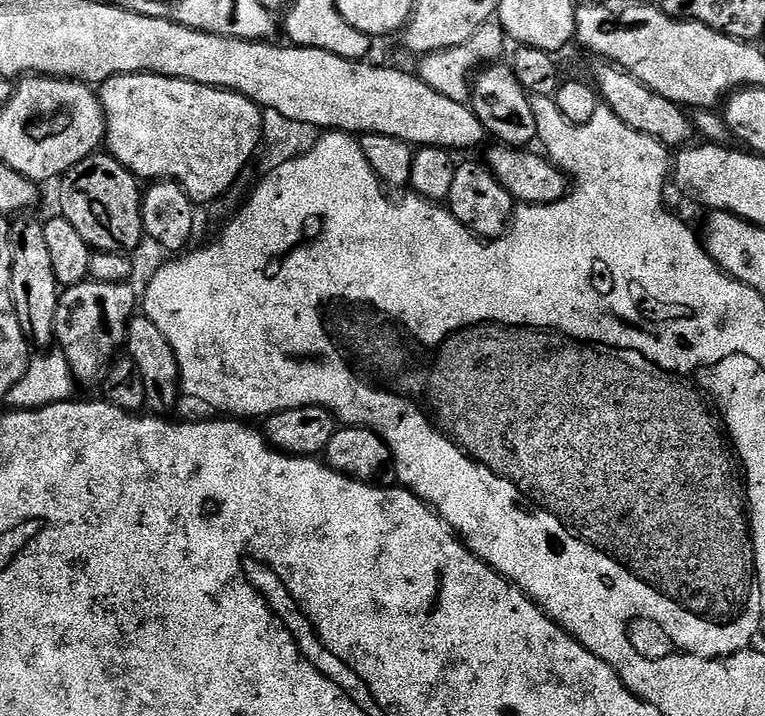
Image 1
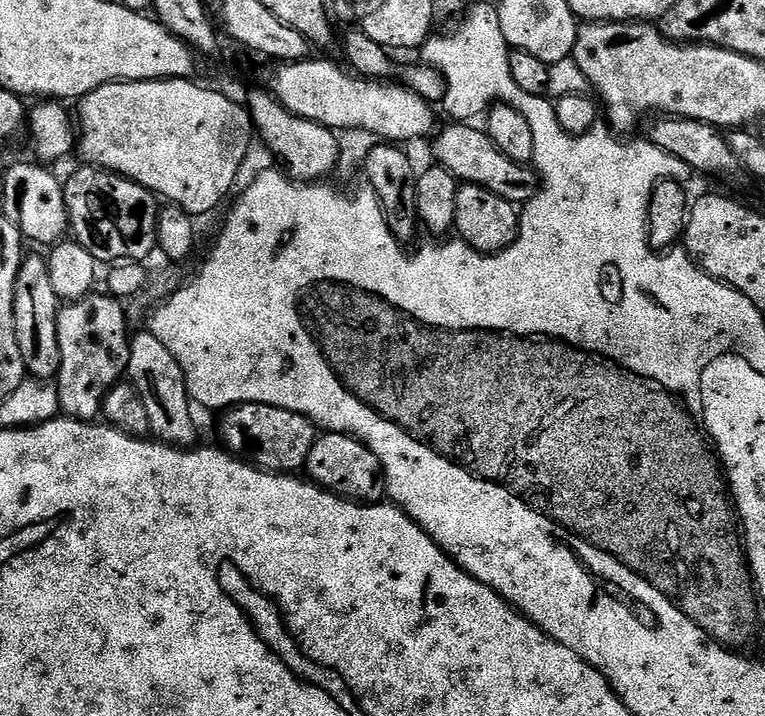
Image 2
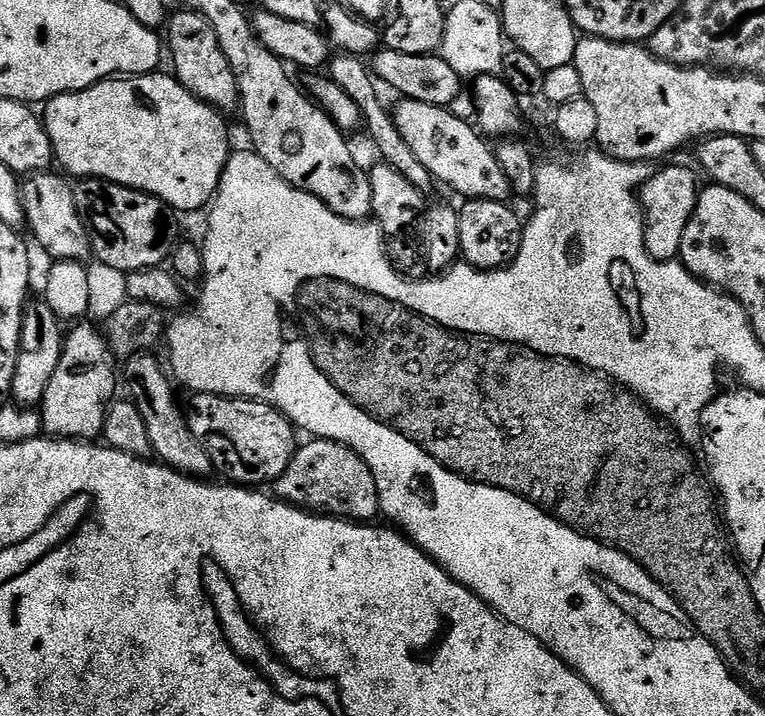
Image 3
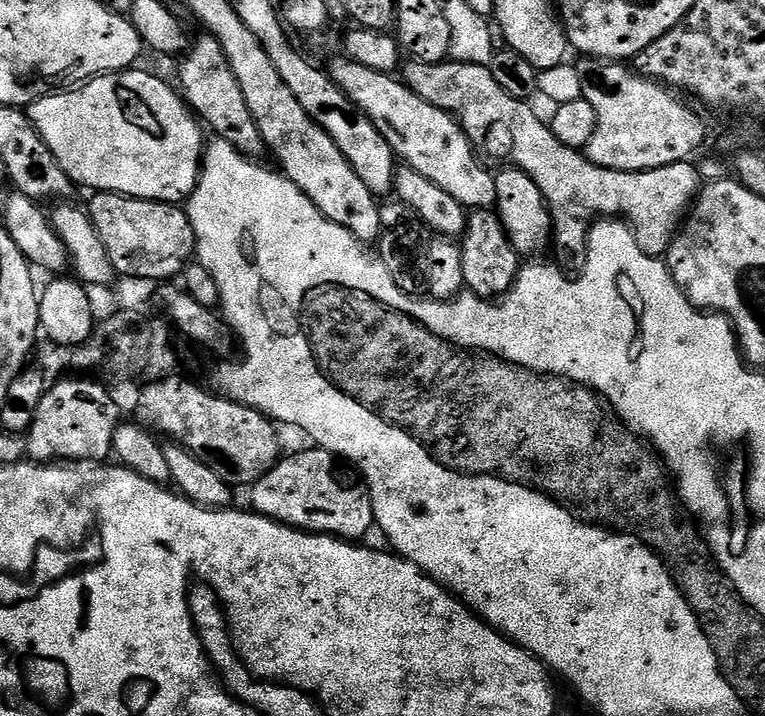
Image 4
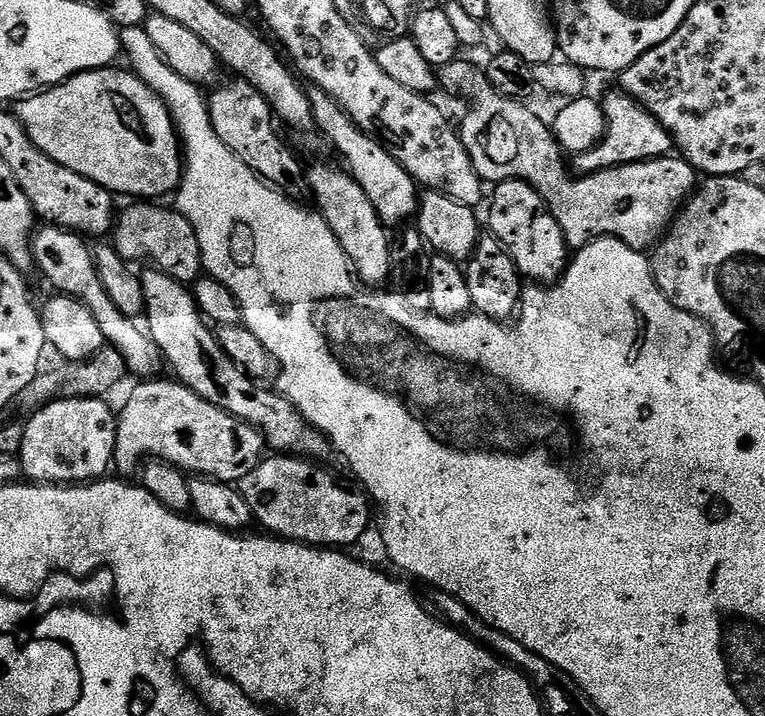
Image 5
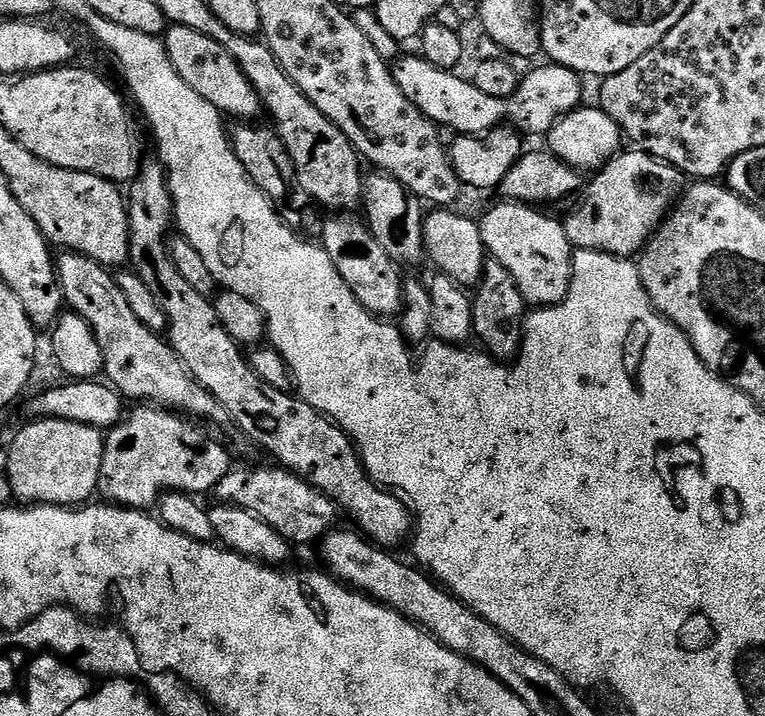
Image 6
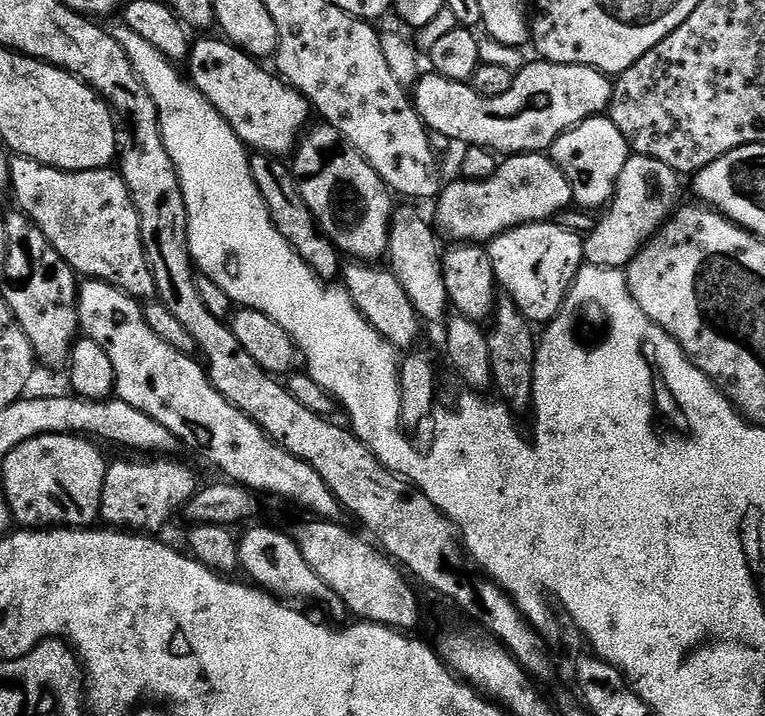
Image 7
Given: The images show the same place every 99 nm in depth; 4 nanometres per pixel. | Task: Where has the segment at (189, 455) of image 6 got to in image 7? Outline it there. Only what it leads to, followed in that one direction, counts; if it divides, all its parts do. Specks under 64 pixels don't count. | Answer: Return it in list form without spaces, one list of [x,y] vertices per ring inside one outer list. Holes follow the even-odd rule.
[[[176,458],[112,460],[102,482],[100,520],[109,529],[133,534],[160,534],[172,515],[179,513],[198,491],[196,476]]]

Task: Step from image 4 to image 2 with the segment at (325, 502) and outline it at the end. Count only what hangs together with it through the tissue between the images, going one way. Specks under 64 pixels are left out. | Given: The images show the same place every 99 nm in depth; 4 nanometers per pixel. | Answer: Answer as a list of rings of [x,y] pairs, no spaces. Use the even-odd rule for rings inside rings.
[[[324,432],[317,435],[308,455],[306,476],[311,483],[335,492],[345,500],[379,504],[386,496],[384,467],[378,460],[378,454],[374,454],[374,450],[365,446],[357,436],[348,436],[344,432]]]

